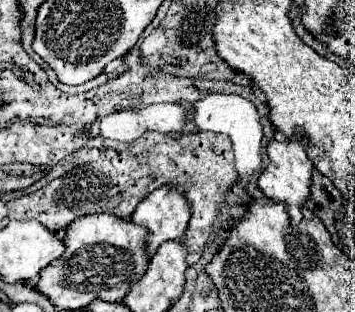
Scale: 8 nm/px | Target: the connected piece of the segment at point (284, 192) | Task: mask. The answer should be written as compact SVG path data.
M296 137L290 139L290 143L272 141L268 145L268 159L270 159L270 163L266 165L266 169L258 177L258 187L274 203L282 203L288 209L288 215L292 219L290 223L294 227L298 227L300 221L302 221L302 207L310 197L310 181L312 181L314 163L308 157L306 147L302 145L302 141L296 141Z

